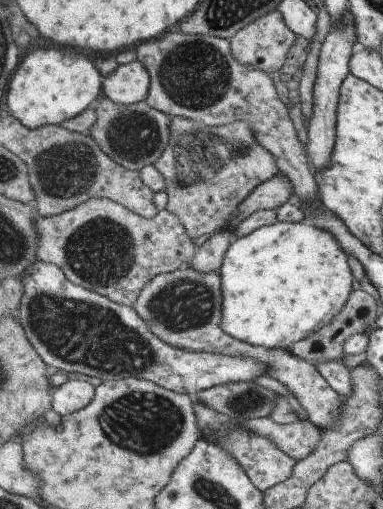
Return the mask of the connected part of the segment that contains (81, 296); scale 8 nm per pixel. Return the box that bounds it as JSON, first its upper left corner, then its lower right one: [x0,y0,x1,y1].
[19,261,267,398]

